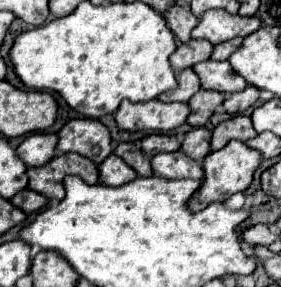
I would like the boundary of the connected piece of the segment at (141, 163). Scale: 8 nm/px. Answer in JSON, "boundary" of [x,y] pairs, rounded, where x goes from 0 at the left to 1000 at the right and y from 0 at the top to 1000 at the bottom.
{"boundary":[[[427,495],[413,509],[406,537],[427,544],[448,571],[463,571],[491,599],[491,613],[541,613],[548,606],[541,578],[534,578],[534,557],[505,537],[505,523],[484,502],[470,502],[470,495]]]}

